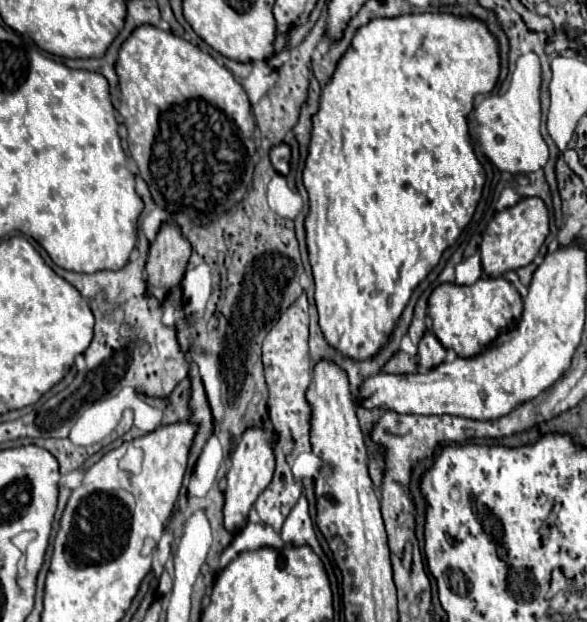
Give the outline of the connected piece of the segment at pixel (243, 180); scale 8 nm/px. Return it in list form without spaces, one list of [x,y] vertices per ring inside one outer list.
[[[143,25],[143,27],[135,29],[135,33],[121,45],[119,59],[117,59],[117,75],[119,75],[119,87],[121,87],[121,109],[119,109],[119,113],[123,115],[123,121],[127,127],[129,151],[131,151],[131,157],[135,159],[135,163],[139,167],[141,177],[145,179],[145,183],[151,189],[151,195],[155,195],[157,199],[165,199],[165,207],[173,215],[187,217],[195,225],[209,225],[209,223],[217,221],[221,215],[233,213],[235,205],[239,205],[243,201],[243,197],[251,191],[251,177],[253,177],[255,155],[257,155],[257,151],[255,151],[255,119],[251,113],[251,105],[249,105],[245,91],[235,81],[233,73],[229,73],[223,65],[219,65],[209,53],[203,53],[197,45],[191,45],[189,41],[185,41],[185,39],[181,39],[169,31],[161,31],[157,27]]]

